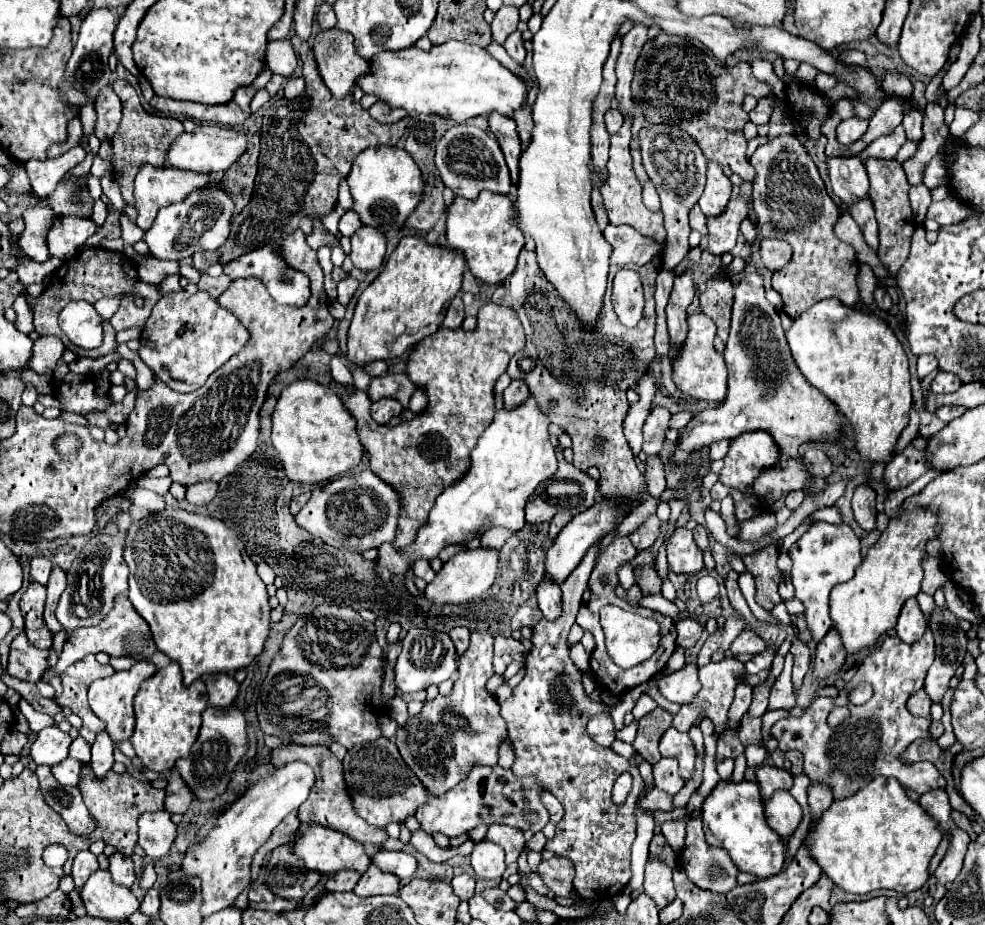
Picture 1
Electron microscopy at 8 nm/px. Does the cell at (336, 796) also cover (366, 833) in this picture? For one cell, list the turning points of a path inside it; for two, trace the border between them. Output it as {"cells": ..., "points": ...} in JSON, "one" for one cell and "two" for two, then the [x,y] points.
{"cells":"one","points":[[344,819]]}

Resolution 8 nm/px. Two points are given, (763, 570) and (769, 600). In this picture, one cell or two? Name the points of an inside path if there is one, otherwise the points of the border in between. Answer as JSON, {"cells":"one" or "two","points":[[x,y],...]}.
{"cells":"one","points":[[765,585]]}

